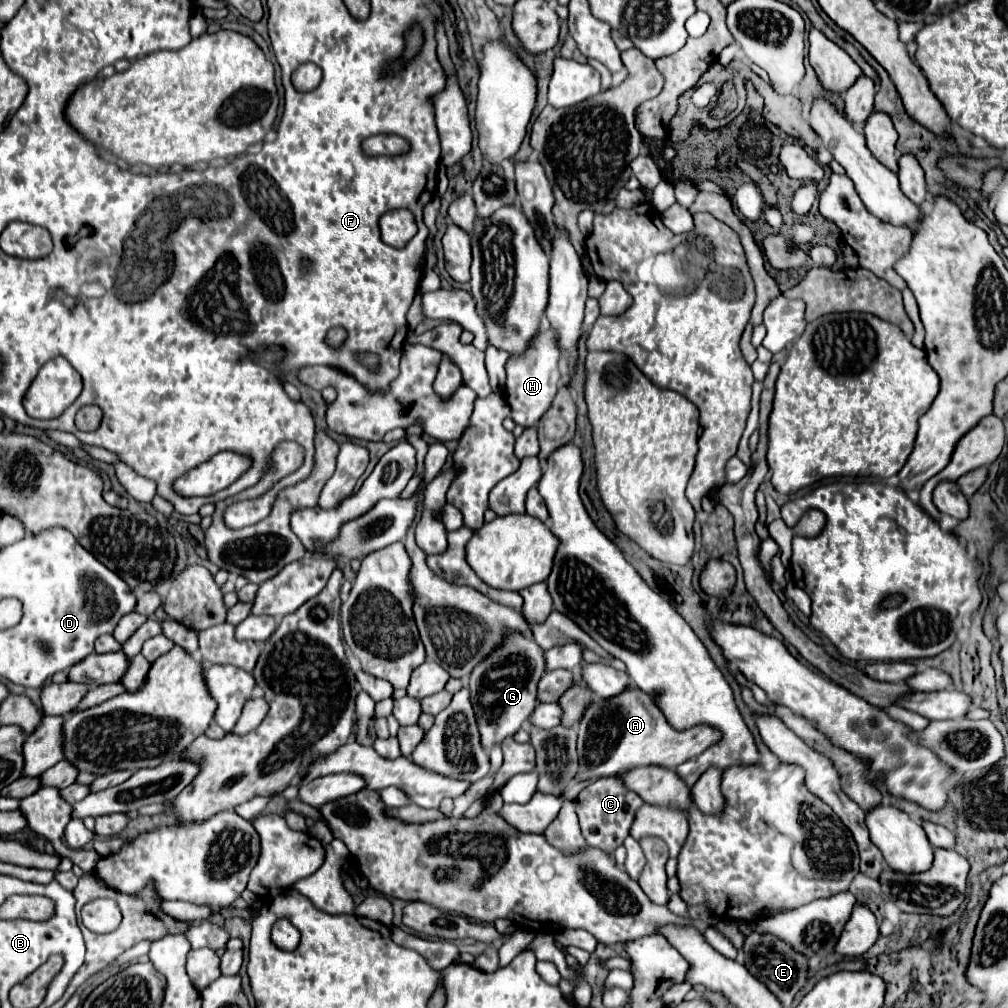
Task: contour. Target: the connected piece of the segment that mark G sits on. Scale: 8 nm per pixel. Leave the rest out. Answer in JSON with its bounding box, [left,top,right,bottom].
[470,630,546,750]

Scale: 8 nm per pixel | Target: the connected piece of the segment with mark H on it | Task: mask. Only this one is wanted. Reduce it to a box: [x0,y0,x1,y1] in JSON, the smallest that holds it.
[502,328,560,428]

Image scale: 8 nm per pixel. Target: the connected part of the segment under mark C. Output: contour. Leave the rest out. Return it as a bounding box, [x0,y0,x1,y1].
[576,776,644,854]

